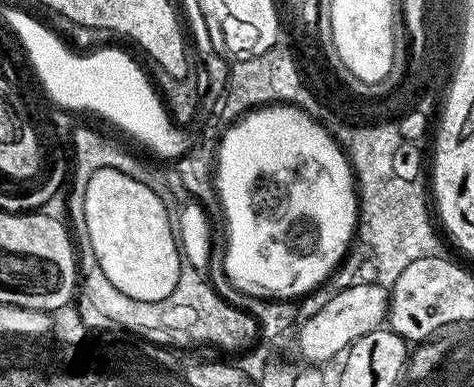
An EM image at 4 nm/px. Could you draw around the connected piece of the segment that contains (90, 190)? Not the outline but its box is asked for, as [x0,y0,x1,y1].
[83,167,177,301]

